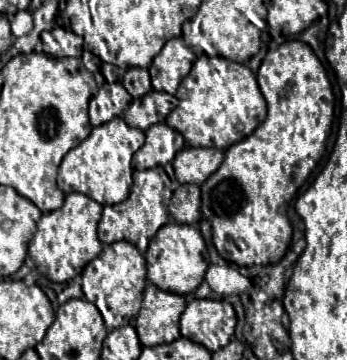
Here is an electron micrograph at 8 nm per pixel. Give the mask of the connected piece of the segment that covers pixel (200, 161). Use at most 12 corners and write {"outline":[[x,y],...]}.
{"outline":[[183,148],[173,160],[181,184],[203,184],[223,162],[217,148]]}

